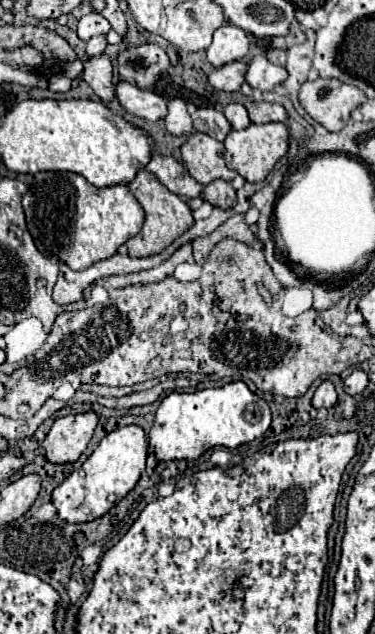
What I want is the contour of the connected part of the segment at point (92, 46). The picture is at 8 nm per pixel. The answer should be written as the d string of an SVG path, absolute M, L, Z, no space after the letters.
M92 36L88 42L86 42L86 54L88 56L94 56L94 54L102 54L106 50L106 36Z

